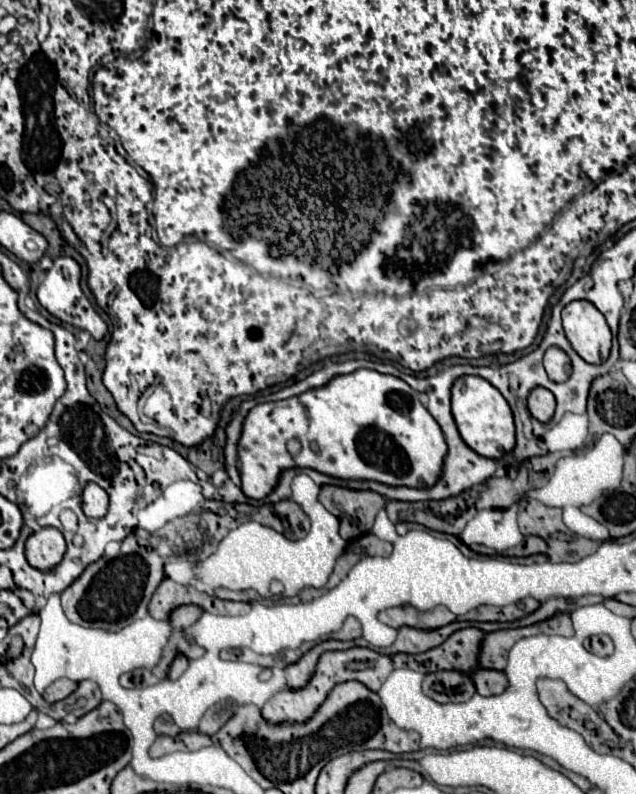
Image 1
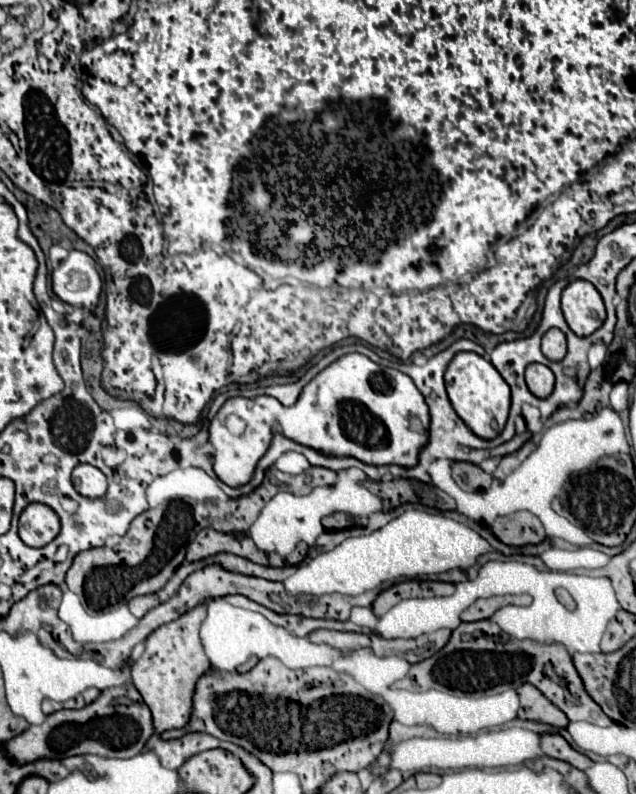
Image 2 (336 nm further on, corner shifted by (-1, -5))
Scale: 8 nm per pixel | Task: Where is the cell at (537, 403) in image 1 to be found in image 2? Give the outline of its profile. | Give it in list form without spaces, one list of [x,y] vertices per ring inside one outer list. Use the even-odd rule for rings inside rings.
[[[528,364],[526,368],[526,384],[530,392],[538,398],[546,398],[554,390],[554,374],[544,364]]]

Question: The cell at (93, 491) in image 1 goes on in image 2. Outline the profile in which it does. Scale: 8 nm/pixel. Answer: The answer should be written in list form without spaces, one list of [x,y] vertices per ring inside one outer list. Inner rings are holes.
[[[78,464],[72,470],[72,482],[74,482],[74,488],[82,496],[88,496],[88,498],[104,496],[106,488],[108,488],[108,482],[106,482],[106,476],[102,474],[102,470],[94,468],[92,464]]]

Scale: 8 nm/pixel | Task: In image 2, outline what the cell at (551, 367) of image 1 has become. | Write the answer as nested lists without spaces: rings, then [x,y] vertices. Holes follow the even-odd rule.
[[[550,328],[544,336],[542,336],[542,352],[546,358],[550,360],[562,360],[566,356],[566,336],[562,330],[558,328]]]

